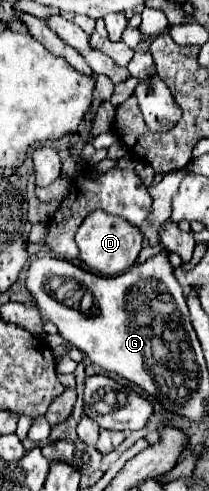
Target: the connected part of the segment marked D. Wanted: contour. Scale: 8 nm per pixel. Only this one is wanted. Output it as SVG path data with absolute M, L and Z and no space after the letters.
M94 211L78 227L76 243L80 249L80 259L86 263L88 269L100 275L118 275L128 271L134 265L142 249L142 233L138 227L124 221L122 217L108 215L104 211Z

